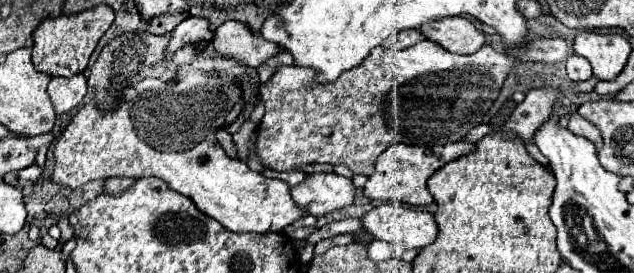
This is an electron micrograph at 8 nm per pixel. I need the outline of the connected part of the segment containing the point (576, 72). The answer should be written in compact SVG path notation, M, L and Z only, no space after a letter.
M571 54L567 58L567 76L575 82L583 82L583 80L589 80L593 74L591 74L591 66L585 58L581 58L577 54Z

